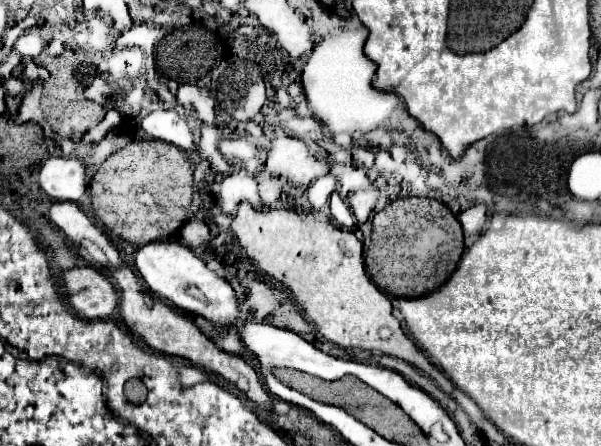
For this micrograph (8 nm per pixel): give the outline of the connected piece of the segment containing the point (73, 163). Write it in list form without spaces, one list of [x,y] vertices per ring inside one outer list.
[[[49,158],[39,170],[39,186],[53,200],[77,202],[87,190],[85,164],[77,158]]]

